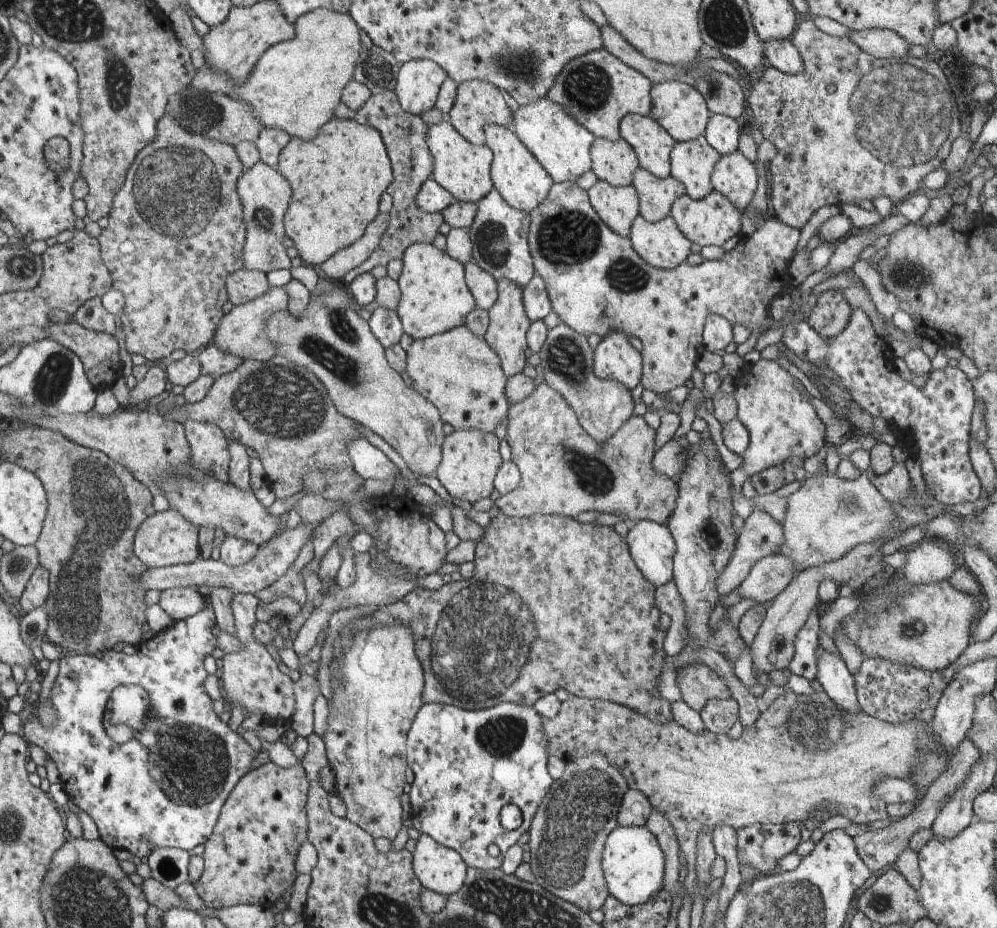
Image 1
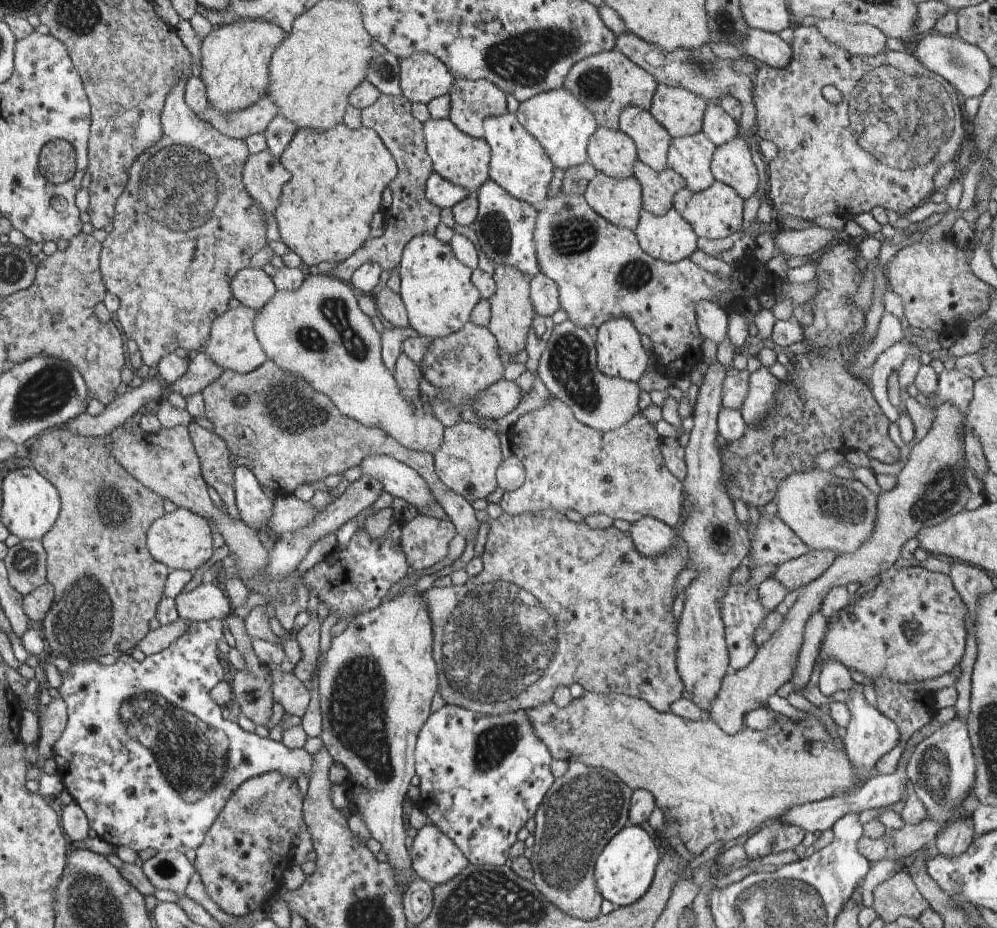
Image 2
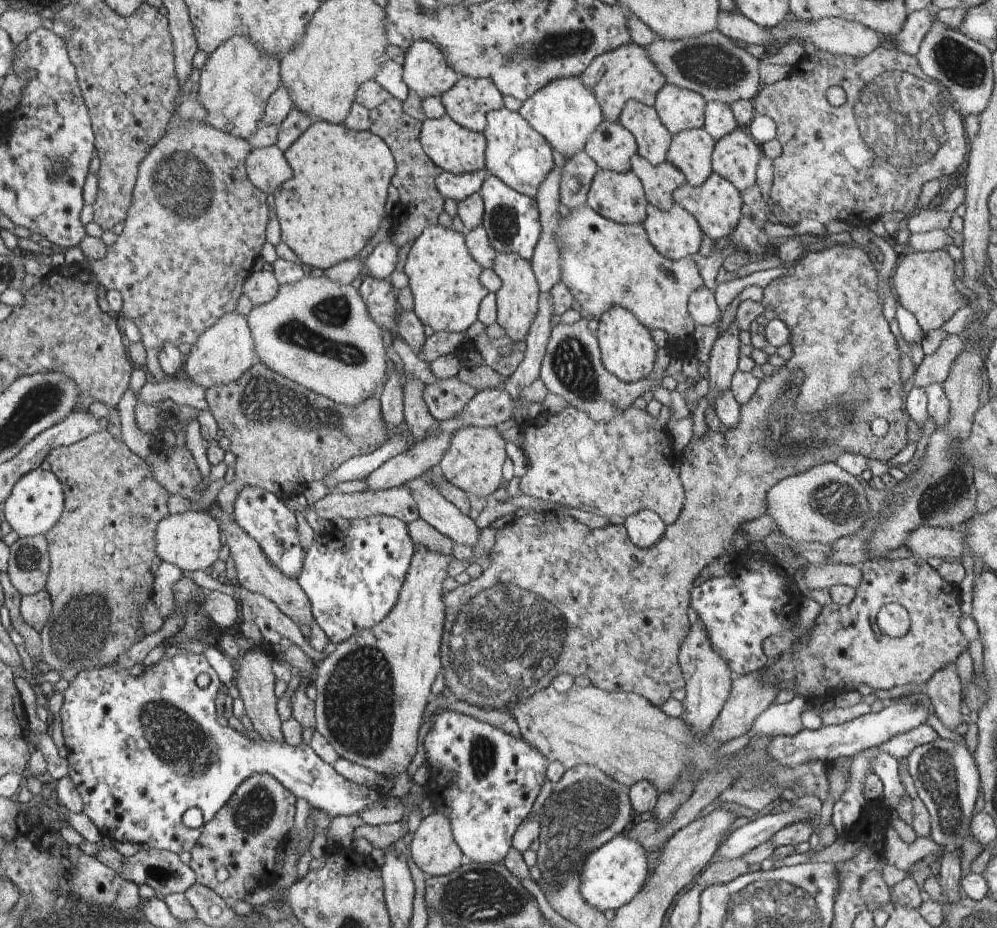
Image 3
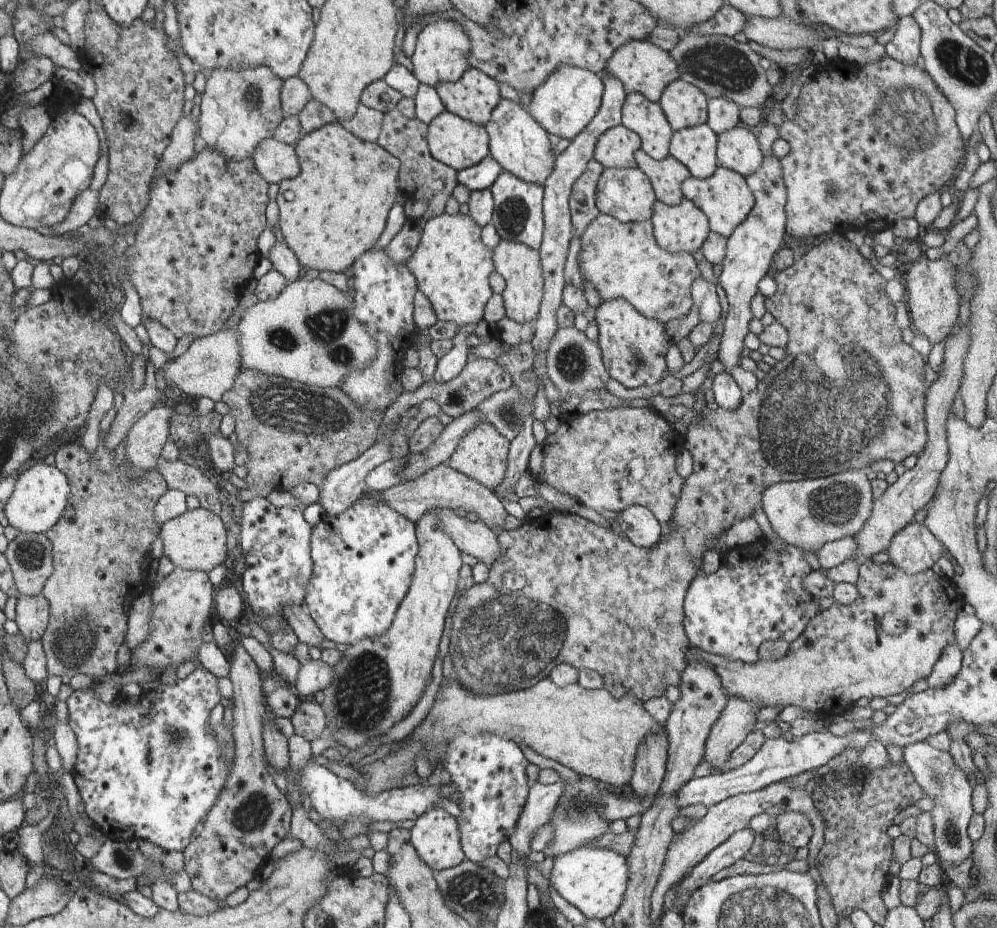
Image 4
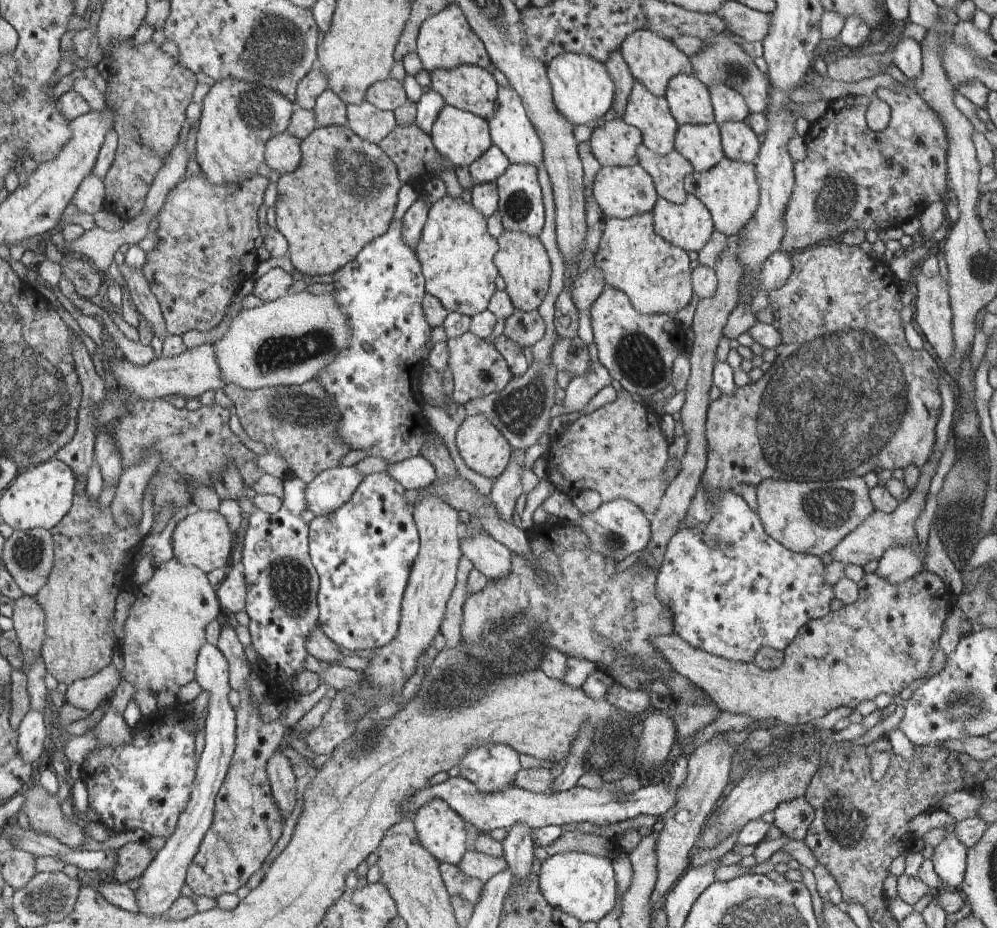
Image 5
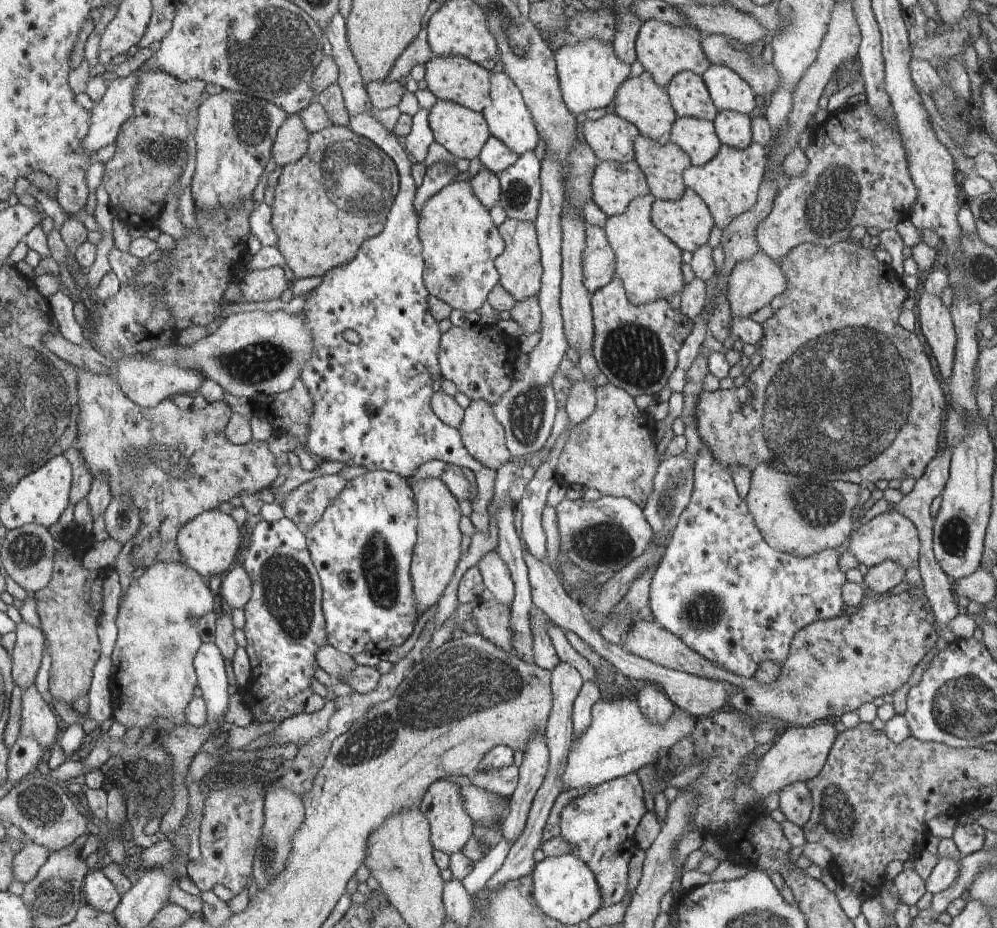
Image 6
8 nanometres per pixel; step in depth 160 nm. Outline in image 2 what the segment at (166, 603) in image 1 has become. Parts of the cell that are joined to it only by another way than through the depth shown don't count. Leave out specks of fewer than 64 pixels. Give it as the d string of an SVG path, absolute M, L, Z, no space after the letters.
M214 581L197 585L190 592L174 598L178 616L193 621L223 621L232 609L224 590Z

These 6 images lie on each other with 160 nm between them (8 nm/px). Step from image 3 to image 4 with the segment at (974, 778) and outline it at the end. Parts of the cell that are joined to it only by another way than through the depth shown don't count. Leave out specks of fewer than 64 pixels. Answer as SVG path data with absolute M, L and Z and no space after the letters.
M927 741L915 742L902 748L903 761L905 768L915 778L916 785L923 790L925 797L933 799L934 806L929 812L933 826L933 848L936 855L937 864L942 868L954 868L959 866L965 858L969 857L972 852L972 842L967 837L967 826L971 816L973 816L973 806L971 806L971 784L965 778L965 774L953 763L953 758L947 751L938 750L931 747Z

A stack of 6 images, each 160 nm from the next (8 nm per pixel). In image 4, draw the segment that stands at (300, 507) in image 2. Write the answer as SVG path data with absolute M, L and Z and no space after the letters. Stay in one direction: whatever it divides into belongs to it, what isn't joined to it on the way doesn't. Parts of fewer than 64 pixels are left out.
M447 463L431 468L414 480L391 486L386 490L379 491L379 494L371 494L370 497L375 497L375 500L387 504L391 510L402 515L403 518L409 519L413 524L430 509L449 508L456 512L459 510L464 513L473 512L484 526L489 527L498 536L499 532L502 532L501 526L506 517L504 502L499 500L493 491L489 491L473 478L467 478L465 474L451 469Z

